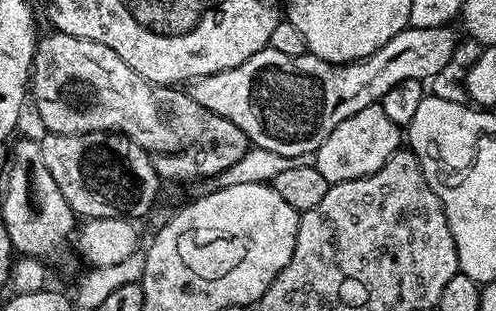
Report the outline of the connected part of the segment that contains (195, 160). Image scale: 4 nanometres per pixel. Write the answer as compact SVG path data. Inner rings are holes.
M51 31L48 37L40 36L36 40L35 63L29 74L29 97L32 102L35 100L35 113L46 132L61 135L122 133L147 152L164 182L196 183L213 177L237 163L249 148L245 131L241 131L237 123L225 119L225 115L217 115L217 111L209 111L209 107L201 107L190 92L169 85L154 85L137 75L137 71L133 71L117 51L109 51L105 43L93 43L68 33Z

